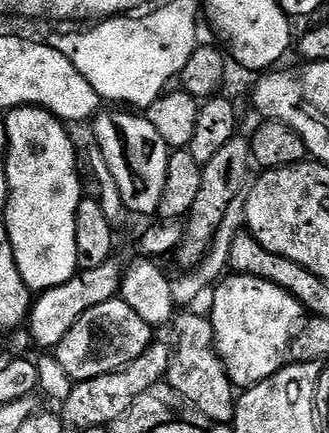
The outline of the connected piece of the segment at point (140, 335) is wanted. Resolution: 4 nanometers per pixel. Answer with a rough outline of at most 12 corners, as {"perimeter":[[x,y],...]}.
{"perimeter":[[122,298],[73,322],[53,355],[78,382],[120,371],[152,343]]}

